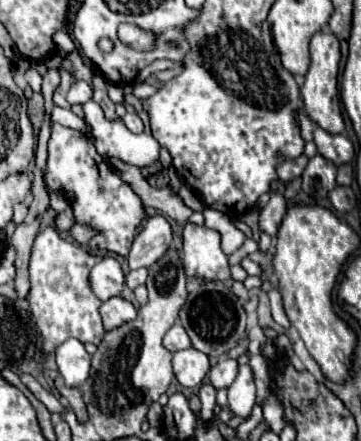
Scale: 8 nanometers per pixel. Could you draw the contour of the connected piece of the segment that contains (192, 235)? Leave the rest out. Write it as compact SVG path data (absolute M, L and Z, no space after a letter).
M185 223L183 267L187 277L199 277L205 281L229 279L229 257L221 249L219 231Z

